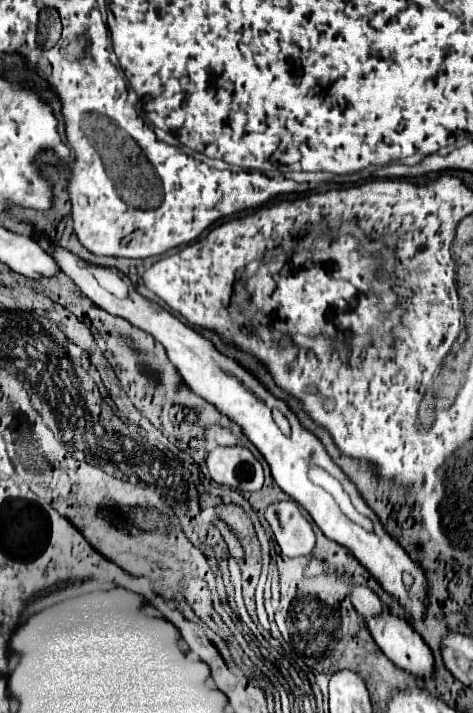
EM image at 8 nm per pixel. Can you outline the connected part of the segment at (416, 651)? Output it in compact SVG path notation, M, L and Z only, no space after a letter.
M385 610L383 616L369 620L367 628L377 646L395 666L417 678L433 678L433 652L421 640L421 636L409 626L407 620L397 618L389 610Z

